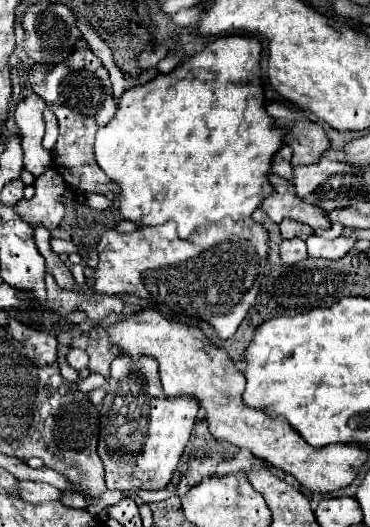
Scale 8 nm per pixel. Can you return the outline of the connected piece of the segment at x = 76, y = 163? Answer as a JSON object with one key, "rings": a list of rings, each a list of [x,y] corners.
{"rings":[[[82,39],[82,43],[74,47],[74,55],[70,55],[66,63],[34,65],[30,69],[30,87],[46,101],[48,109],[58,119],[60,135],[56,147],[52,149],[52,165],[64,177],[66,185],[82,193],[118,193],[120,187],[98,167],[94,159],[94,135],[114,117],[116,101],[112,95],[108,71],[88,47],[88,43]]]}

